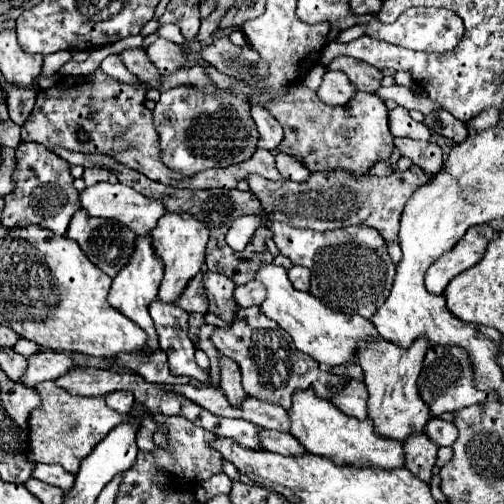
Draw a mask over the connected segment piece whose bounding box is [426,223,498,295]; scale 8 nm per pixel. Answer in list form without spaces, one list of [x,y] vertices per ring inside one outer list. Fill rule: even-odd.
[[[488,223],[470,227],[466,235],[448,251],[444,253],[426,273],[426,289],[430,293],[442,295],[446,285],[460,275],[462,271],[474,267],[486,251],[486,245],[498,237],[498,231],[494,231]]]

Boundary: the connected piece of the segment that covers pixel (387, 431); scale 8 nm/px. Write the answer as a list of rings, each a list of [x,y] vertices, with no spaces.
[[[380,335],[374,339],[360,341],[358,361],[360,361],[360,367],[364,369],[364,385],[368,387],[368,393],[370,393],[370,399],[368,399],[370,419],[374,423],[374,429],[380,435],[404,441],[410,433],[422,431],[426,421],[430,419],[426,403],[420,399],[418,387],[416,387],[416,379],[422,369],[428,347],[430,343],[424,337],[416,339],[408,349],[392,345],[392,341],[386,341]]]

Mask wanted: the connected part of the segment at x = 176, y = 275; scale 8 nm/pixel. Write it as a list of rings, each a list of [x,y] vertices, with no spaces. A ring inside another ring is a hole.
[[[166,213],[164,217],[160,217],[156,229],[152,231],[154,251],[164,261],[164,279],[158,291],[160,301],[176,301],[178,295],[184,291],[186,283],[202,269],[208,239],[210,231],[206,229],[206,225],[202,225],[202,221],[198,221],[196,217],[190,217],[190,213]]]

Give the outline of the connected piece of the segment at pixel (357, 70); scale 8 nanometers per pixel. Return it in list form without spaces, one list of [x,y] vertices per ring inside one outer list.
[[[336,57],[328,69],[336,69],[336,71],[342,71],[348,75],[350,83],[358,89],[358,91],[368,91],[368,93],[374,93],[378,87],[380,87],[380,79],[382,79],[382,73],[376,69],[376,67],[370,67],[368,63],[362,63],[362,61],[356,61],[352,57]]]

